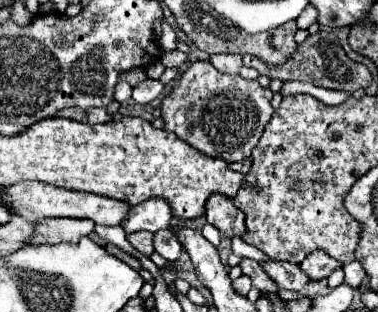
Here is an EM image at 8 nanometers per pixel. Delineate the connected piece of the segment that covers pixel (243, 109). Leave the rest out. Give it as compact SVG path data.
M208 60L196 61L162 100L164 128L208 156L240 162L250 156L274 112L270 100L272 90L262 88L256 80L222 74Z

